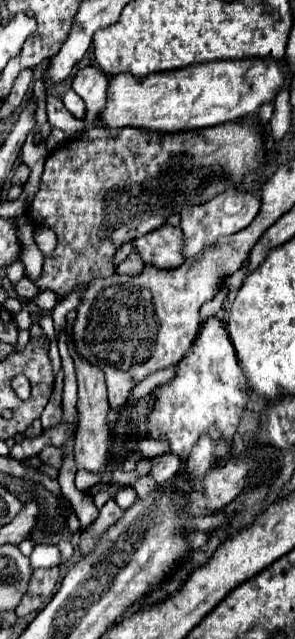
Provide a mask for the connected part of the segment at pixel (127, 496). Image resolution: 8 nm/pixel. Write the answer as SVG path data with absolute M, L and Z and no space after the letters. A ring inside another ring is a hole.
M130 487L121 488L115 496L116 503L122 507L122 509L126 509L130 507L137 498L137 494Z

